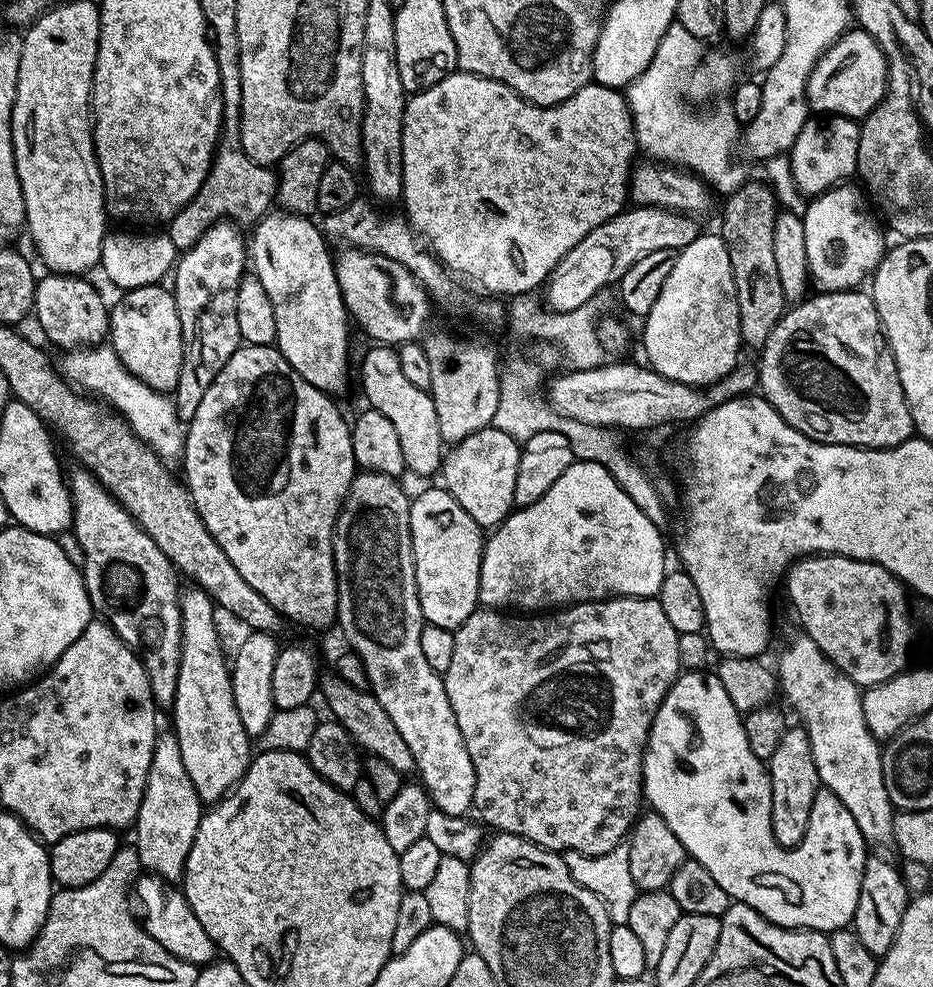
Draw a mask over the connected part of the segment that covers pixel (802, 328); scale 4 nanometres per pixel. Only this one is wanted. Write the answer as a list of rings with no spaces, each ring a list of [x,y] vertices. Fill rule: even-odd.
[[[849,290],[847,292],[820,292],[809,295],[795,306],[789,307],[784,317],[770,330],[770,338],[766,338],[764,347],[759,349],[758,388],[764,399],[782,414],[782,418],[794,430],[806,434],[806,438],[817,440],[823,444],[852,444],[856,448],[893,448],[902,442],[913,439],[912,415],[906,402],[906,394],[902,390],[902,382],[898,378],[898,366],[894,362],[894,354],[890,350],[888,340],[884,336],[884,327],[880,321],[878,310],[874,306],[871,295],[864,290]]]

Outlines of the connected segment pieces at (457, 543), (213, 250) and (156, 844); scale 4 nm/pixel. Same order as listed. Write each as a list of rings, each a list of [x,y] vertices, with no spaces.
[[[437,486],[411,497],[410,538],[418,602],[425,621],[443,628],[459,628],[480,604],[480,563],[484,557],[485,533],[480,524],[458,506],[447,488]]]
[[[218,222],[194,246],[183,249],[179,253],[174,277],[176,288],[174,295],[178,306],[178,322],[182,322],[182,338],[184,339],[184,353],[182,354],[182,374],[178,374],[178,386],[174,393],[176,413],[182,422],[194,418],[198,405],[210,390],[210,382],[218,378],[222,366],[230,362],[230,358],[241,347],[242,341],[238,330],[238,286],[240,279],[246,275],[246,265],[250,260],[250,252],[246,247],[246,236],[239,232],[241,229],[232,222]]]
[[[161,731],[154,742],[154,758],[150,758],[150,774],[146,778],[146,790],[142,806],[136,815],[136,849],[134,855],[145,873],[159,876],[165,882],[183,881],[186,858],[190,846],[194,846],[194,834],[200,825],[202,801],[186,774],[182,762],[182,746],[178,746],[175,731]]]

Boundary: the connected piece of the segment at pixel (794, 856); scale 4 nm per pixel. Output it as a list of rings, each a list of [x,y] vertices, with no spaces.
[[[684,670],[678,679],[672,684],[672,689],[666,694],[662,706],[658,706],[658,714],[652,723],[652,729],[648,735],[648,745],[644,751],[644,794],[643,799],[651,811],[657,812],[678,834],[678,842],[682,842],[685,853],[691,859],[701,863],[710,872],[714,881],[722,886],[731,899],[738,904],[745,904],[758,914],[762,914],[772,924],[777,924],[783,928],[798,928],[810,932],[822,932],[831,934],[839,928],[847,928],[854,918],[854,910],[858,906],[858,890],[862,886],[862,874],[864,873],[864,861],[866,859],[866,845],[862,834],[858,830],[858,822],[854,822],[854,817],[850,815],[850,810],[838,802],[838,798],[833,792],[822,790],[814,798],[814,806],[810,810],[810,826],[806,826],[806,838],[797,848],[783,848],[774,838],[774,830],[770,826],[770,778],[765,761],[760,760],[750,750],[750,742],[746,742],[746,730],[742,714],[730,702],[726,695],[726,689],[722,687],[722,682],[712,670]]]

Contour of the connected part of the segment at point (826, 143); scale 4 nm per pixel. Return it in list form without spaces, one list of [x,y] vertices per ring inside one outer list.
[[[847,116],[809,119],[808,123],[802,126],[787,157],[798,190],[804,193],[805,197],[811,198],[855,177],[859,137],[860,124],[848,119]]]

